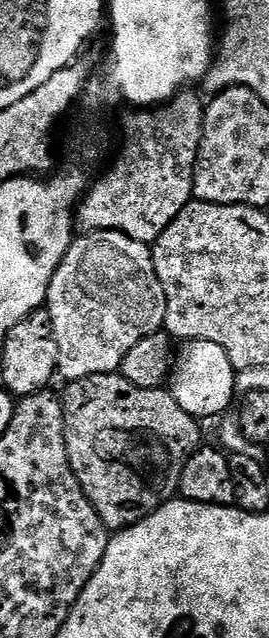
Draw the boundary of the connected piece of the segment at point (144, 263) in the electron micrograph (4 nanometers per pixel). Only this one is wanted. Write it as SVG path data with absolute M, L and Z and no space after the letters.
M90 231L74 238L63 261L55 269L55 277L51 277L44 306L49 312L57 342L57 370L65 381L120 372L121 362L128 351L143 341L143 337L162 330L167 317L167 301L163 285L159 285L155 273L150 244L135 241L118 231Z

